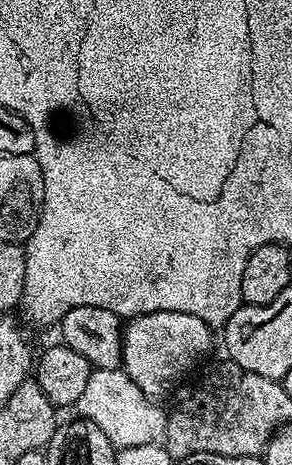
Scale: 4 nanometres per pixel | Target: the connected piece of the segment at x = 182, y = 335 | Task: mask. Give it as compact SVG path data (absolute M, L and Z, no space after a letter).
M145 313L126 320L122 328L123 362L122 370L134 381L142 391L149 396L159 397L162 391L167 391L178 379L183 379L211 351L211 335L213 329L201 317L193 317L193 313Z

